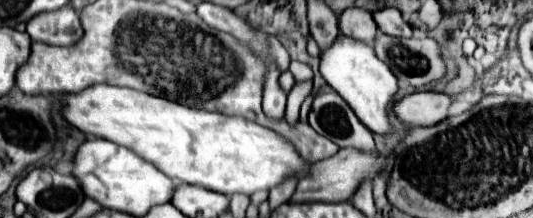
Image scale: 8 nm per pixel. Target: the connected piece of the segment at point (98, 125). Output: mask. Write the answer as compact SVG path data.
M93 85L79 93L67 93L61 115L85 135L103 137L131 149L173 181L199 185L223 195L253 195L257 189L273 189L283 177L303 177L309 169L299 153L267 127L243 117L191 109L129 87Z

